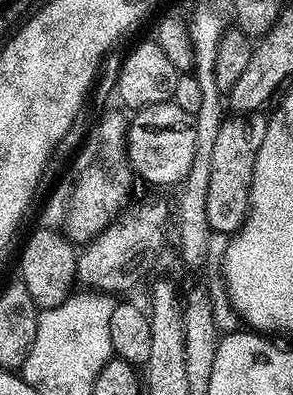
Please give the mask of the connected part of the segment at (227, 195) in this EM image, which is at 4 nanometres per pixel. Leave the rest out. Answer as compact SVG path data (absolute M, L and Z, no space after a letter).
M234 112L223 121L220 132L216 132L216 144L212 144L212 172L208 176L208 198L206 200L208 224L211 231L233 236L246 221L246 214L250 210L250 185L256 164L256 152L260 152L260 144L264 144L267 121L267 115L262 112Z

